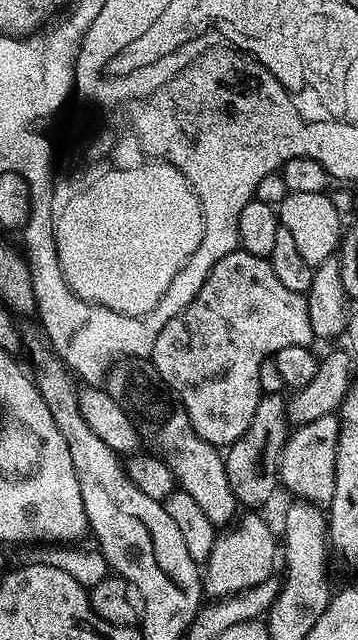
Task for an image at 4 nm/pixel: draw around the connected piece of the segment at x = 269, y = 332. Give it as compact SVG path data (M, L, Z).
M238 248L226 255L226 259L214 263L210 275L206 275L206 283L202 283L202 291L194 295L194 303L162 327L150 360L167 388L180 401L197 435L206 443L227 447L244 434L250 407L255 406L262 396L258 383L261 363L282 351L282 347L311 346L313 341L307 296L285 287L278 275L274 275L269 258L250 255Z

